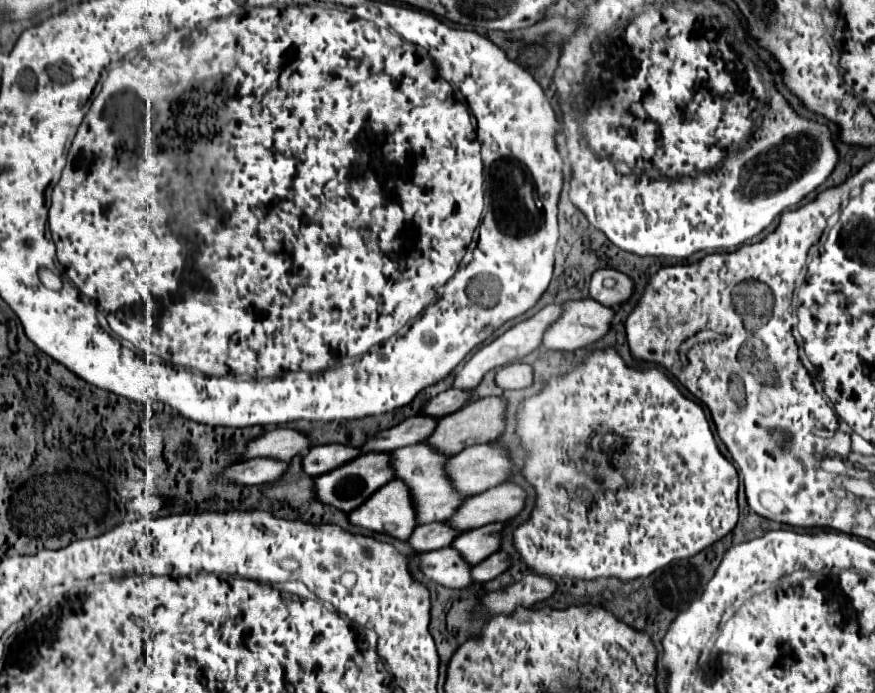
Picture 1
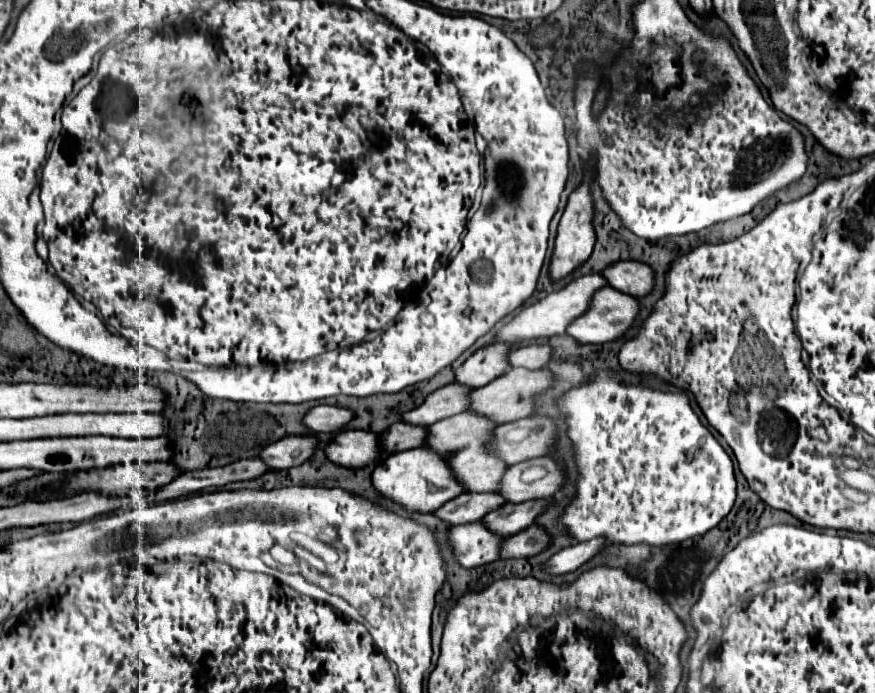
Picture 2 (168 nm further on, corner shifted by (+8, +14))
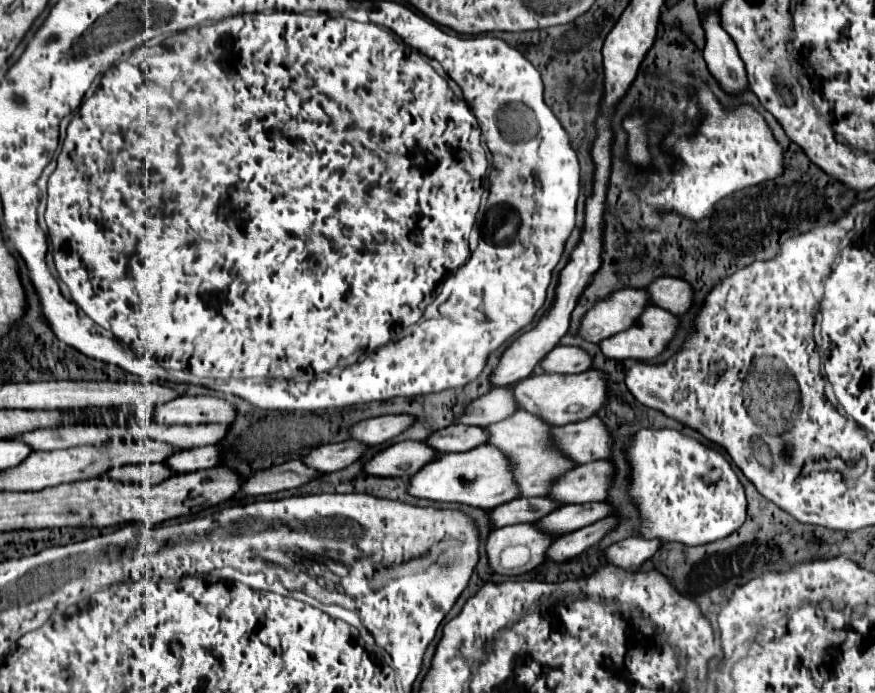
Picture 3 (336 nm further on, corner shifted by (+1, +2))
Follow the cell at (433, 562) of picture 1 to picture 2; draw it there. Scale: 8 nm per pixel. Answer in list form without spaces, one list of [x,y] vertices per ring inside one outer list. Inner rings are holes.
[[[480,522],[448,530],[448,544],[462,568],[476,568],[498,560],[498,542],[502,538],[488,532]]]

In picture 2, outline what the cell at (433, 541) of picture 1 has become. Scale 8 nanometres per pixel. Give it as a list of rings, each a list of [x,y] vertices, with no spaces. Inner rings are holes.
[[[494,492],[490,494],[460,494],[454,500],[448,500],[446,504],[442,504],[434,514],[448,526],[456,526],[456,524],[470,524],[470,522],[478,522],[486,512],[494,510],[496,506],[502,506],[504,502],[498,500],[498,496],[494,496]]]

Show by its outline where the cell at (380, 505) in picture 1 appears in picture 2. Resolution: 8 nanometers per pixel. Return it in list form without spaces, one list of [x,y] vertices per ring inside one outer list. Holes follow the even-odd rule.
[[[414,448],[406,452],[396,452],[394,456],[386,456],[372,472],[372,486],[386,500],[406,508],[408,512],[434,512],[444,502],[462,494],[462,486],[454,480],[446,460],[438,458],[434,452],[424,448]]]

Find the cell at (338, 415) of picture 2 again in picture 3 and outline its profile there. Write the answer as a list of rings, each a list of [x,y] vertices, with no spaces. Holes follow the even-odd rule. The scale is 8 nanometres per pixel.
[[[411,414],[379,416],[379,418],[365,420],[361,424],[353,424],[349,428],[349,432],[351,432],[353,438],[375,446],[375,444],[383,444],[383,442],[387,442],[387,440],[403,434],[413,422],[415,422],[415,418]]]

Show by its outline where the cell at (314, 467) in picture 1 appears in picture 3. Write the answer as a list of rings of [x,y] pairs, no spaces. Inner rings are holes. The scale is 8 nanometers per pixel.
[[[399,442],[375,454],[367,464],[365,472],[373,476],[413,476],[421,466],[429,464],[437,458],[437,450],[427,446],[425,442]]]

